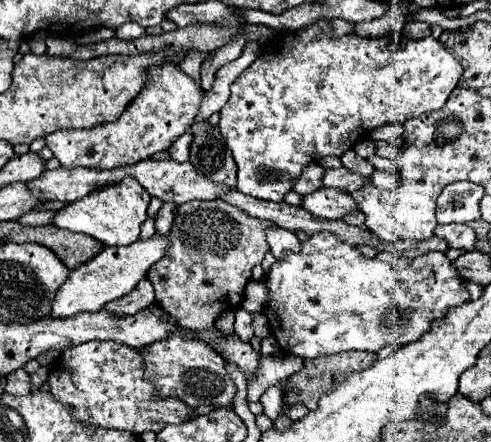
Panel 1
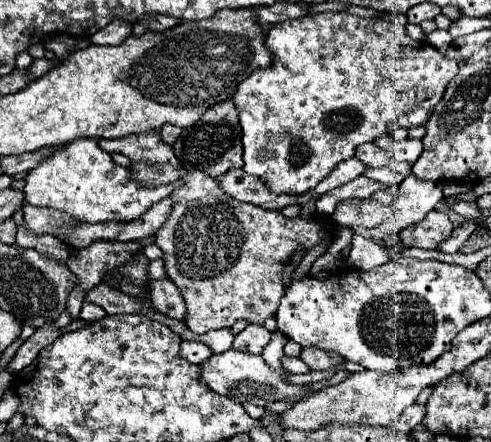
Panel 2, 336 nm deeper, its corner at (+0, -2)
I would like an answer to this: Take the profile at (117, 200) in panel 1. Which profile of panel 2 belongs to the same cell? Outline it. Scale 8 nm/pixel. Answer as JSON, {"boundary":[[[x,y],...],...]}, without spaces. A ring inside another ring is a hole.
{"boundary":[[[80,138],[60,146],[54,156],[26,176],[26,202],[38,208],[60,210],[80,222],[132,222],[150,210],[156,202],[166,198],[181,182],[172,184],[138,184],[128,168],[114,164],[112,156],[104,152],[92,138]]]}

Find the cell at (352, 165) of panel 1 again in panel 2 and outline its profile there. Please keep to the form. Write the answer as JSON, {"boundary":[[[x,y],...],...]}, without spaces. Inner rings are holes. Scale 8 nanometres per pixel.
{"boundary":[[[372,142],[358,146],[356,148],[356,158],[362,160],[366,166],[376,166],[376,168],[378,166],[386,166],[386,164],[392,162],[392,156],[386,150],[382,150],[376,144],[372,144]]]}

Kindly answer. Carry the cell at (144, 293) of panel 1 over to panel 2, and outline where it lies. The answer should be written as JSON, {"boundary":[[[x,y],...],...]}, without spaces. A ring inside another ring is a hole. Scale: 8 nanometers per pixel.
{"boundary":[[[166,278],[152,280],[148,286],[150,286],[150,290],[148,290],[150,304],[156,312],[166,314],[168,318],[184,320],[186,306],[182,304],[182,296],[178,296],[178,288],[174,288],[174,284],[170,284],[170,280],[166,280]]]}

